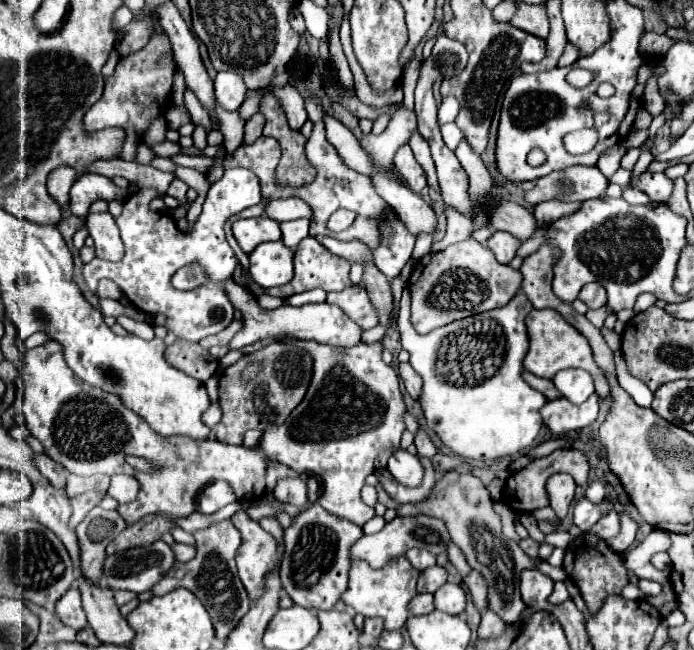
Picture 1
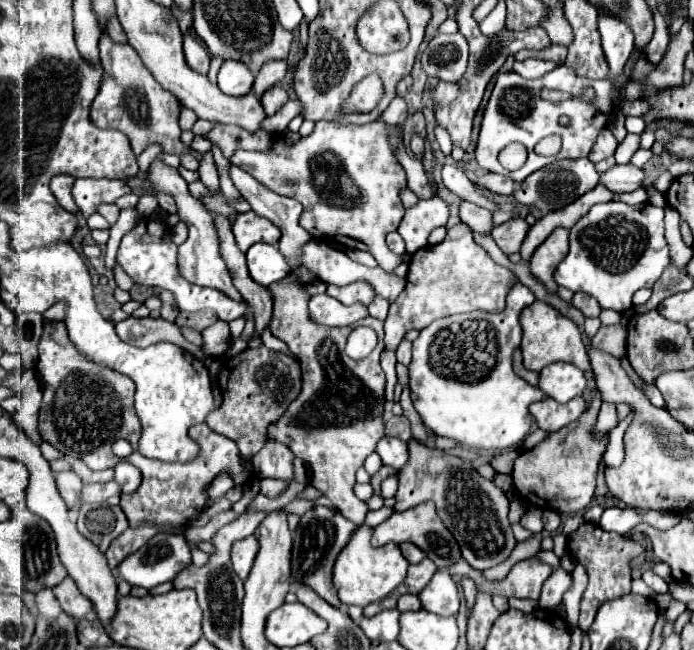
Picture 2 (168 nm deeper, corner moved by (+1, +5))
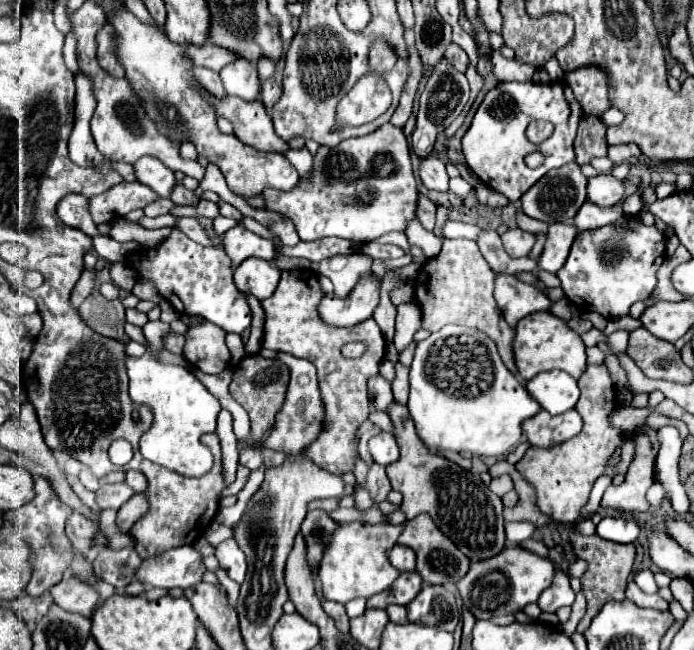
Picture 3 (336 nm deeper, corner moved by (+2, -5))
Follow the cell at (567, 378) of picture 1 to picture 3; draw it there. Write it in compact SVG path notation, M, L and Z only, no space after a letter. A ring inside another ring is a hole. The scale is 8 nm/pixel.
M560 370L540 372L528 384L526 390L530 396L552 416L564 414L566 410L574 408L580 396L576 380Z

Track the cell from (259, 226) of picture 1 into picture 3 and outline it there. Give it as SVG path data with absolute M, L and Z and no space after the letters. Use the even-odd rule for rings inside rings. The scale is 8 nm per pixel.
M236 224L222 236L222 244L226 254L232 260L232 266L242 264L246 258L262 258L262 260L274 260L276 258L276 246L272 240L266 240L250 230L246 230L242 224Z

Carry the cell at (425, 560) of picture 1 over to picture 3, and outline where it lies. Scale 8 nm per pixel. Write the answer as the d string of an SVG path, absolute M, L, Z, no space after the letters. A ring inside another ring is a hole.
M396 544L390 552L388 552L388 558L392 562L392 566L398 570L398 572L414 572L416 570L416 554L406 548L406 546L400 546Z

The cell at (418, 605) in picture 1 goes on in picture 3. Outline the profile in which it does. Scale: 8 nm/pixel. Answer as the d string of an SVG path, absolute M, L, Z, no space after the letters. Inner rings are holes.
M388 606L386 612L390 616L390 622L396 622L396 624L406 624L408 622L406 606Z

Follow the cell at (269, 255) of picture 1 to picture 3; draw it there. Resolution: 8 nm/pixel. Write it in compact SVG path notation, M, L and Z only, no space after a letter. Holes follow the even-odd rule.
M248 258L234 270L234 284L240 292L266 300L274 294L280 282L280 270L272 262Z

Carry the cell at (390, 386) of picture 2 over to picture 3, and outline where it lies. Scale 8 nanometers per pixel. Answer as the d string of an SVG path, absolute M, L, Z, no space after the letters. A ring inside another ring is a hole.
M377 426L373 427L372 432L368 432L366 434L362 434L359 439L359 444L358 444L358 452L361 457L361 459L369 466L371 467L372 464L374 463L373 458L369 452L368 449L368 442L371 439L372 436L377 435L378 433L381 432L381 429L378 428Z

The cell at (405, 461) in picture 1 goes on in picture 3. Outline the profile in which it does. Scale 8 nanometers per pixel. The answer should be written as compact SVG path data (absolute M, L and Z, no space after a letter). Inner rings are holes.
M380 432L378 436L374 436L370 440L370 454L372 454L374 462L380 466L390 466L400 458L398 444L396 444L394 436L388 432Z

